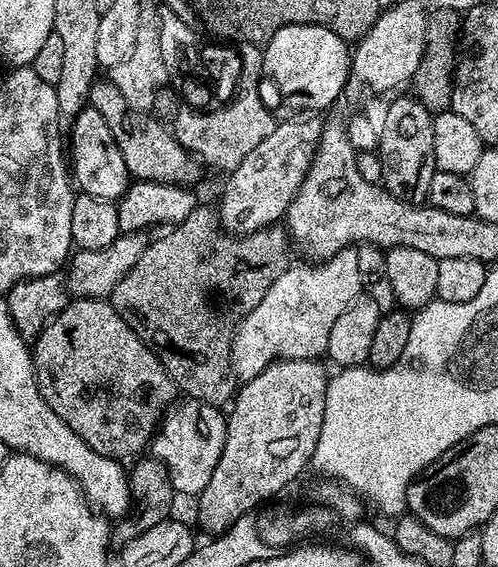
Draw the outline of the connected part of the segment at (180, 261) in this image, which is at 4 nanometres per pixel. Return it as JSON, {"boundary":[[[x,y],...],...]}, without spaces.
{"boundary":[[[200,203],[182,224],[161,233],[164,234],[157,241],[156,238],[149,240],[142,259],[138,259],[138,263],[126,271],[122,283],[114,287],[110,303],[118,315],[126,319],[138,339],[150,347],[185,398],[201,405],[227,406],[238,389],[238,378],[232,369],[232,337],[241,319],[262,303],[262,295],[270,291],[274,279],[289,268],[285,230],[269,227],[243,235],[230,233],[220,224],[217,210]]]}

